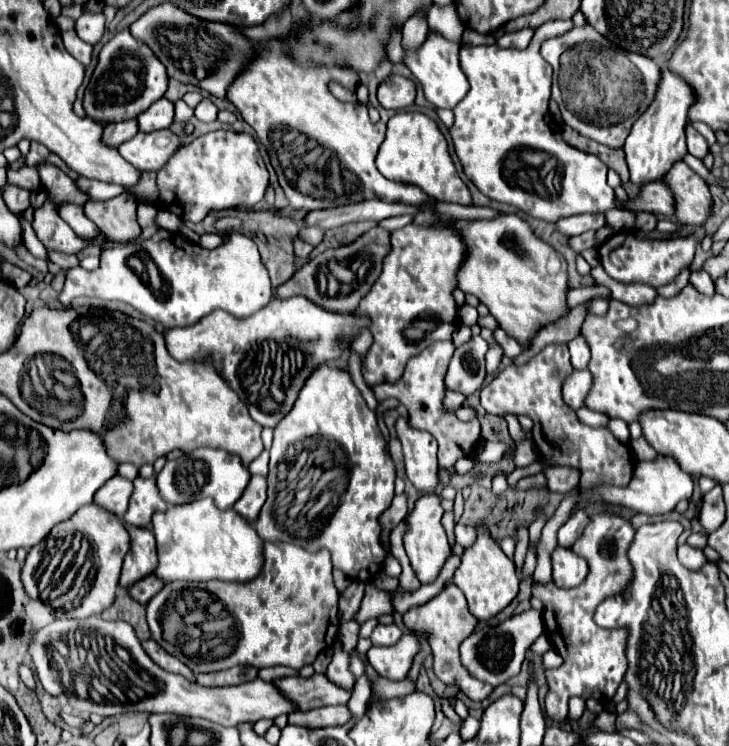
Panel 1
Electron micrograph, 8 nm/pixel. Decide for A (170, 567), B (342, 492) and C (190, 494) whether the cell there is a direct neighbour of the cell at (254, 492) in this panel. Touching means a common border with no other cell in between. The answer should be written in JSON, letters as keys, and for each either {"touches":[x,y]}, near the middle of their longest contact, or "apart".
{"A":{"touches":[242,517]},"B":{"touches":[265,500]},"C":{"touches":[242,493]}}

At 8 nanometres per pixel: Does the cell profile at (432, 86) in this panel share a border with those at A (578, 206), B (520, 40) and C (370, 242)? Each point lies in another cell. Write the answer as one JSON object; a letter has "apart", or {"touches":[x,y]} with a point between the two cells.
{"A":{"touches":[465,77]},"B":"apart","C":"apart"}

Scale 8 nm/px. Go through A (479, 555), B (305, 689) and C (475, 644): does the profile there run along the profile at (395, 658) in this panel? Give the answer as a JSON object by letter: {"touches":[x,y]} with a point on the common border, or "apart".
{"A":"apart","B":"apart","C":"apart"}

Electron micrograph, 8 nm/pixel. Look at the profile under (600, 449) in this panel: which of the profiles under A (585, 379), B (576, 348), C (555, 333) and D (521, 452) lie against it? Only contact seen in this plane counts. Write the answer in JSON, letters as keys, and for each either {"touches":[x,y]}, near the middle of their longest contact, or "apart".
{"A":{"touches":[562,393]},"B":{"touches":[570,357]},"C":{"touches":[538,353]},"D":{"touches":[535,447]}}

